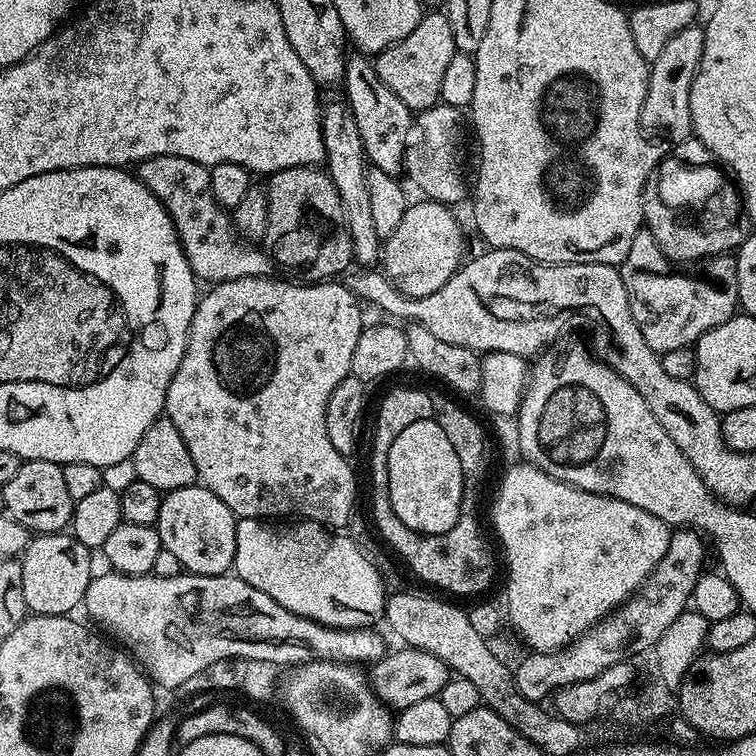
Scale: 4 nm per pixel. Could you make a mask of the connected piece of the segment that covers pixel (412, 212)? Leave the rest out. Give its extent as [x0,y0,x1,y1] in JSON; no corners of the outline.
[382,198,465,298]

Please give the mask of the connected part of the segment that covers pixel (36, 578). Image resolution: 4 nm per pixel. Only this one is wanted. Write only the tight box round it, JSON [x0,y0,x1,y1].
[22,531,94,616]

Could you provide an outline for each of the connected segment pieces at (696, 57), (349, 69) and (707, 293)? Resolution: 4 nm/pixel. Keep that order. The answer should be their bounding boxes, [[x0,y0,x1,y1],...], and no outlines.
[[640,27,703,145],[342,54,414,177],[618,230,738,354]]

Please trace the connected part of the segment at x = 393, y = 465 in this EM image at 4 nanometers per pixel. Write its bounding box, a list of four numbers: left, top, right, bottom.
[389,419,464,535]

